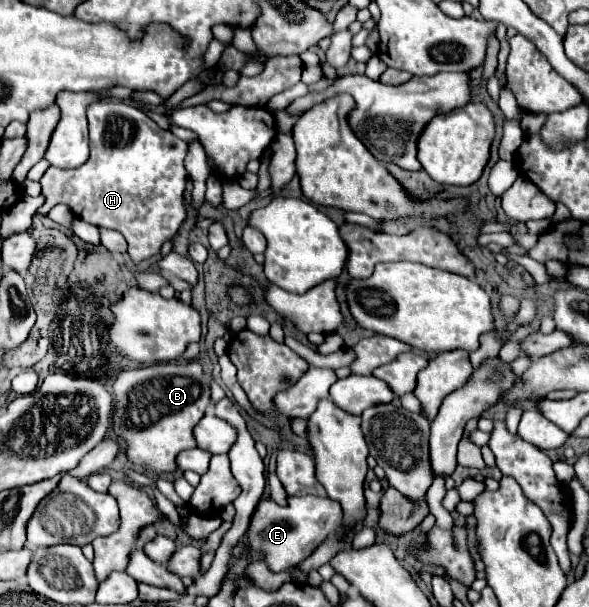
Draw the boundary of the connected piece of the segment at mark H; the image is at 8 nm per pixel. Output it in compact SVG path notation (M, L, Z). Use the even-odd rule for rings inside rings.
M95 101L87 109L89 119L89 137L91 137L91 157L85 165L77 169L57 169L49 167L45 175L41 177L41 187L45 195L45 205L39 209L39 213L47 213L53 205L65 203L71 207L71 211L97 227L103 229L115 229L119 231L127 243L129 243L129 255L135 263L149 259L159 253L161 245L169 241L181 223L187 219L187 207L185 207L185 183L187 183L187 169L185 169L185 157L187 157L187 143L177 139L171 131L159 129L141 109L125 103L125 101Z

